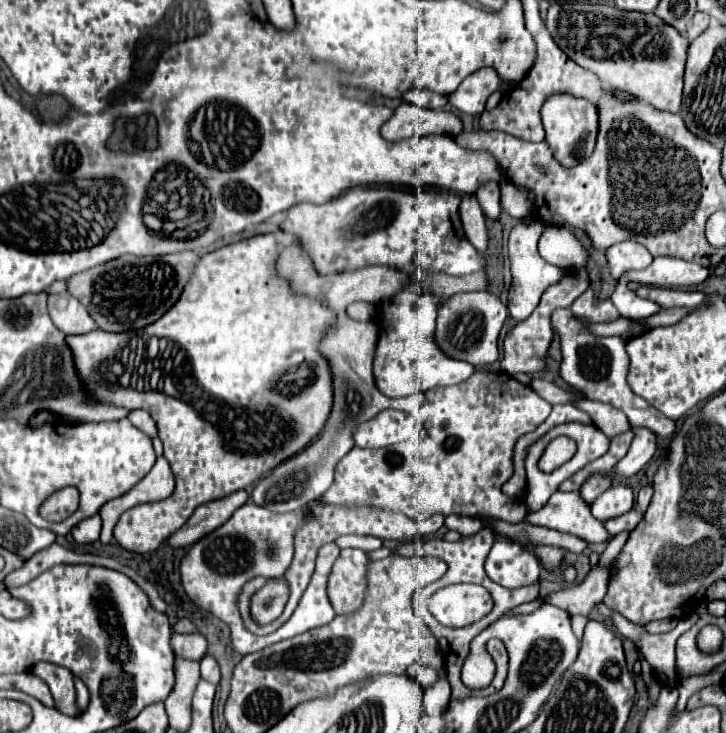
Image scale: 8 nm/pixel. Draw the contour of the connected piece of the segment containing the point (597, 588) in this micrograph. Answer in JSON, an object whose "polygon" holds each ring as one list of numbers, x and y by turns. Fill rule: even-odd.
{"polygon":[[592,566,588,576,580,584,574,584,560,592,548,594,548,596,544,596,544,600,548,604,560,606,570,616,578,616,578,614,588,616,598,606,598,602,602,602,602,598,606,594,606,586,608,586,606,572,608,572,608,566,606,568]]}

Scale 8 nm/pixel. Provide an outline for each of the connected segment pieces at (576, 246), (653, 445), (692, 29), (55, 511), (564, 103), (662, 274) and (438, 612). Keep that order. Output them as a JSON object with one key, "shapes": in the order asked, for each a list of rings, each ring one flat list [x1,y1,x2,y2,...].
{"shapes":[[[548,226,538,242,538,252,546,262,564,266,566,270,582,270,586,266,584,246,566,226]],[[632,428,634,430,634,440,628,450,628,454,616,464,614,472,620,478,630,478,638,474,648,460,654,456,657,450,657,436,647,428]],[[696,12,694,18,692,18,692,24,688,26,686,36,688,36,690,40,694,40,698,34,702,34,702,32,708,28,708,24,710,24,710,16,708,16,708,14,702,14,702,12]],[[62,488,54,492,40,508,40,516,52,522,60,522,74,514,80,504,80,492,76,488]],[[550,94,542,104,540,116,544,120,546,140,554,152,554,158,560,160,562,166,576,166,594,152,598,136,598,106,594,102,572,94]],[[656,256,648,268,624,272,620,282,628,284,632,280,638,284,650,284,650,286,664,288,689,287,704,282,709,275,708,268,694,264,694,262,686,262,684,258]],[[454,584,438,590,428,600,434,618,452,628,462,628,484,618,494,606,490,592,476,584]]]}

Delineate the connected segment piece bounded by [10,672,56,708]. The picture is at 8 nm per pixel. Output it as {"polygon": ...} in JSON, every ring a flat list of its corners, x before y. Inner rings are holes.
{"polygon":[[26,672,26,674,12,674,10,676,10,688,16,688,20,692,26,692,30,696,34,696,36,700,40,700,44,706,50,706,50,708,56,708,56,702,46,686,46,682,40,682,40,678,36,678,32,672]]}

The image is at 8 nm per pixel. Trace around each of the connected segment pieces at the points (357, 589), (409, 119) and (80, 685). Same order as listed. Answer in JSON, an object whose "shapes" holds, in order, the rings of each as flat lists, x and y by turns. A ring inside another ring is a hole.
{"shapes":[[[346,548,340,552,330,574,330,602,336,614,352,614,362,606,368,588,368,566,370,558,364,550]],[[408,102,394,110,394,116,382,126,382,136,388,142,398,142,422,134,448,134,462,132,462,120,450,110,422,110]],[[74,678,74,684,76,684,76,708,80,712,84,712,88,708,88,702,90,702,90,696,88,696,88,688,84,686,84,682,80,678]]]}

